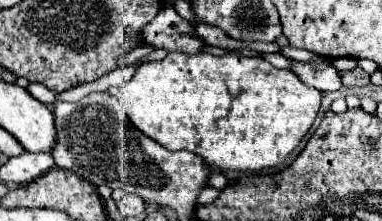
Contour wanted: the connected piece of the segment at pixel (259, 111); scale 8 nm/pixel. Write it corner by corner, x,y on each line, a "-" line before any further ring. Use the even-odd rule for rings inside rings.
172,52
162,62
148,62
136,70
118,94
120,106
130,116
134,126
156,140
166,150
188,150
204,158
218,170
256,173
276,166
300,144
320,110
322,94
308,88
292,70
280,70
264,58
246,58
240,54
180,54

